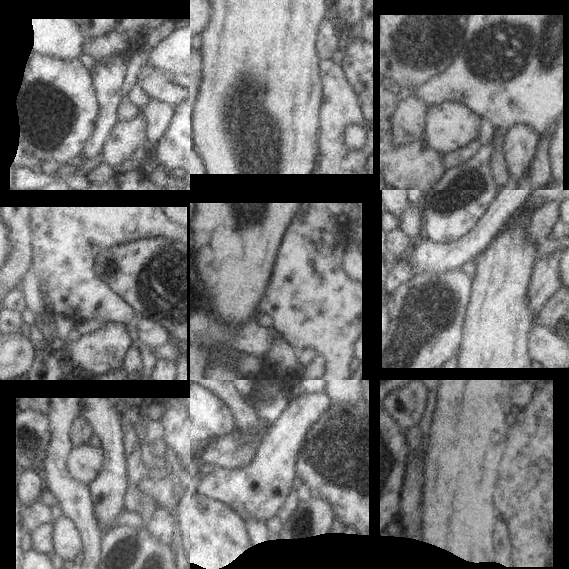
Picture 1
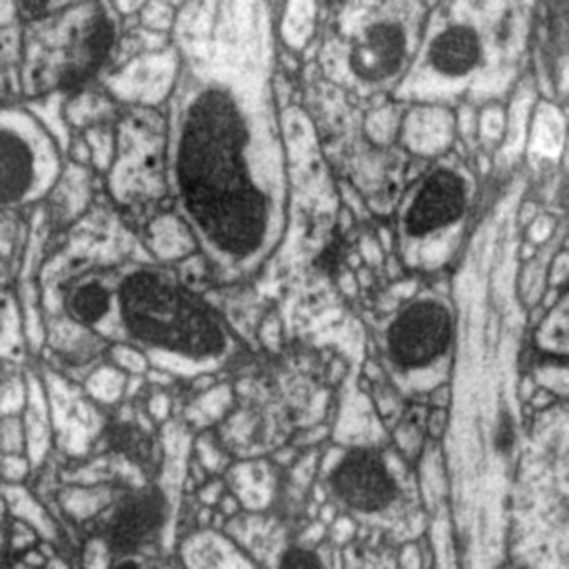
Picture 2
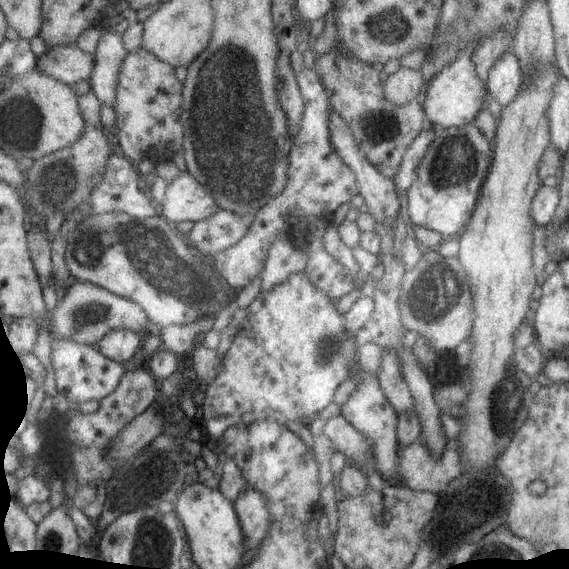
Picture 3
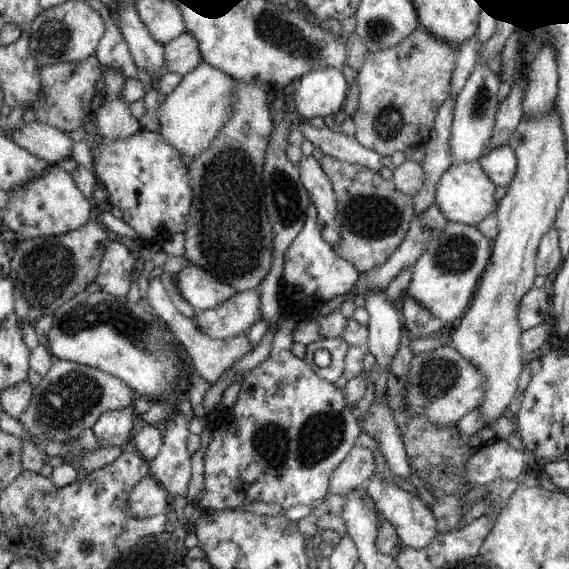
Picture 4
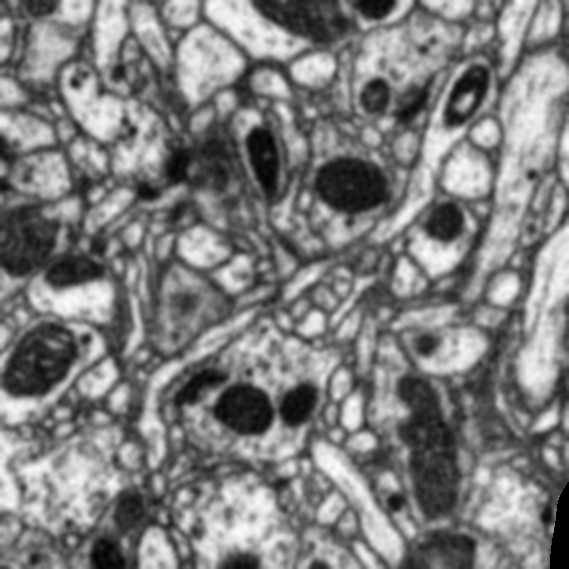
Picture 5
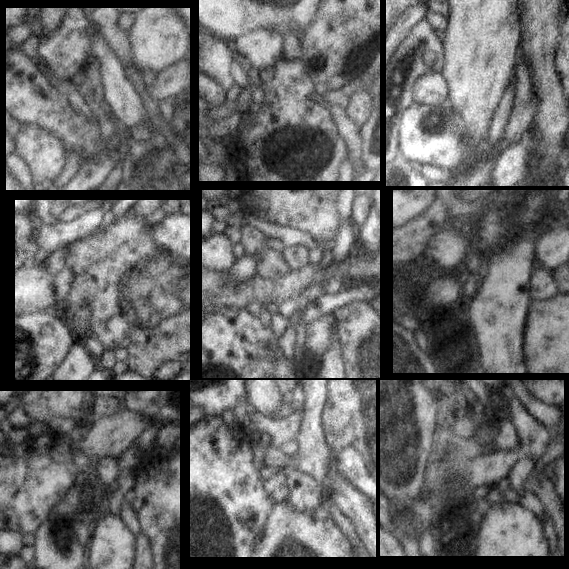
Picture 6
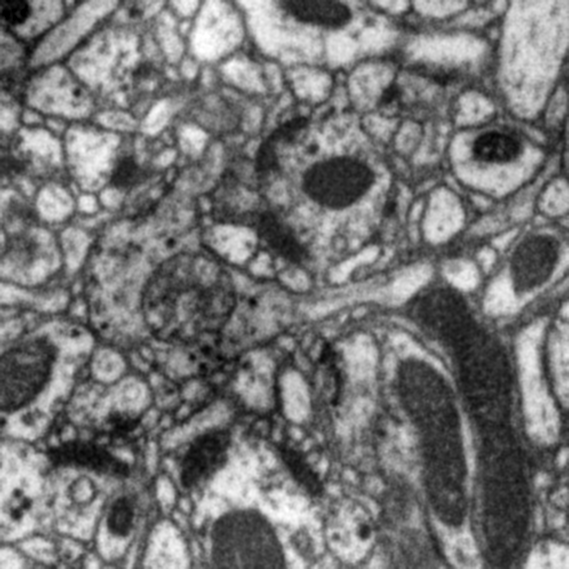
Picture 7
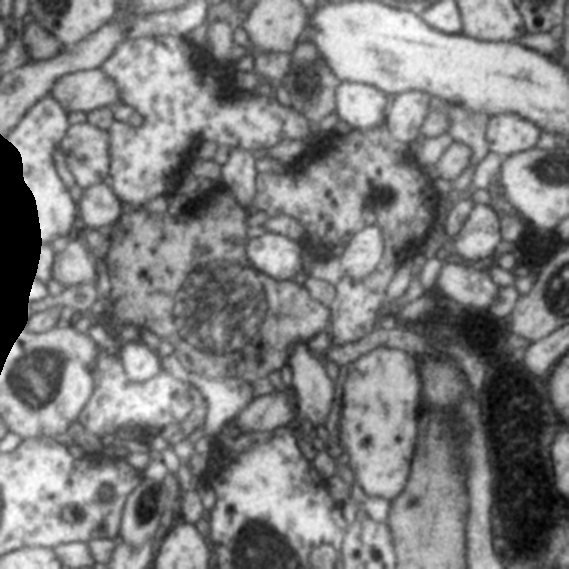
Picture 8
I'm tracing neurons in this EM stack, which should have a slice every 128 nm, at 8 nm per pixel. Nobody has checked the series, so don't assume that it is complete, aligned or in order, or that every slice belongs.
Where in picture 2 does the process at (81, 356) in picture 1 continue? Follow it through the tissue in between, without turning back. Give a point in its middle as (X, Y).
(105, 386)

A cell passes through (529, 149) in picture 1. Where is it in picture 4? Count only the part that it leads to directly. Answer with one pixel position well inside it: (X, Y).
(500, 165)

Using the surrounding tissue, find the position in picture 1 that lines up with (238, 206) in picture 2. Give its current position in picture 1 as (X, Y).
(264, 153)

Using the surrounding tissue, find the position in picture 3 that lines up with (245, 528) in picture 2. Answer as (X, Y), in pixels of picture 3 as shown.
(246, 487)

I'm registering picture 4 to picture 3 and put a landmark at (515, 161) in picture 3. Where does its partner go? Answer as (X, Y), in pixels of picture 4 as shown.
(510, 255)

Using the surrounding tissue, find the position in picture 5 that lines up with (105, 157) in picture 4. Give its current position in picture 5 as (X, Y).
(93, 115)

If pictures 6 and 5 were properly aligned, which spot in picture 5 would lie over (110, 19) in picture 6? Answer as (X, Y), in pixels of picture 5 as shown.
(172, 29)

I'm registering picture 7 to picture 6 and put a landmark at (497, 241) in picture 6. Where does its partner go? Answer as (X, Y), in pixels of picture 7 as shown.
(532, 269)

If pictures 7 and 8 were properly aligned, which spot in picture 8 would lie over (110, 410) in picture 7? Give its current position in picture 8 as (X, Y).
(136, 412)

